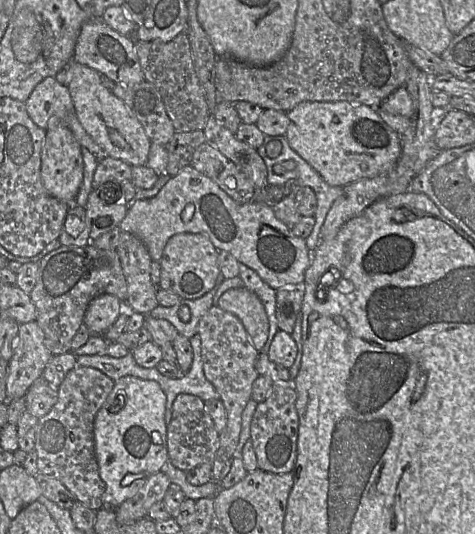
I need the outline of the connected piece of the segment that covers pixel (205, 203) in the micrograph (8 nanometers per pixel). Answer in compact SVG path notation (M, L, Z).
M191 165L182 168L149 199L131 200L121 221L121 231L136 235L153 261L160 261L167 241L179 233L202 234L218 251L227 251L238 262L254 270L274 290L302 288L312 253L304 239L296 237L273 212L273 207L253 199L237 203L213 180Z

